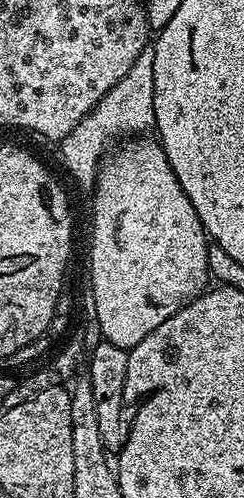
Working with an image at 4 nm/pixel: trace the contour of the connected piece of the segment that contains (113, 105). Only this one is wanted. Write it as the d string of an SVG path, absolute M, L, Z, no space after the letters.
M148 45L140 53L139 58L128 69L123 79L101 97L96 105L58 143L60 153L67 171L80 185L91 188L102 163L102 156L107 152L106 145L115 141L116 137L140 135L153 128L155 121L155 51Z

